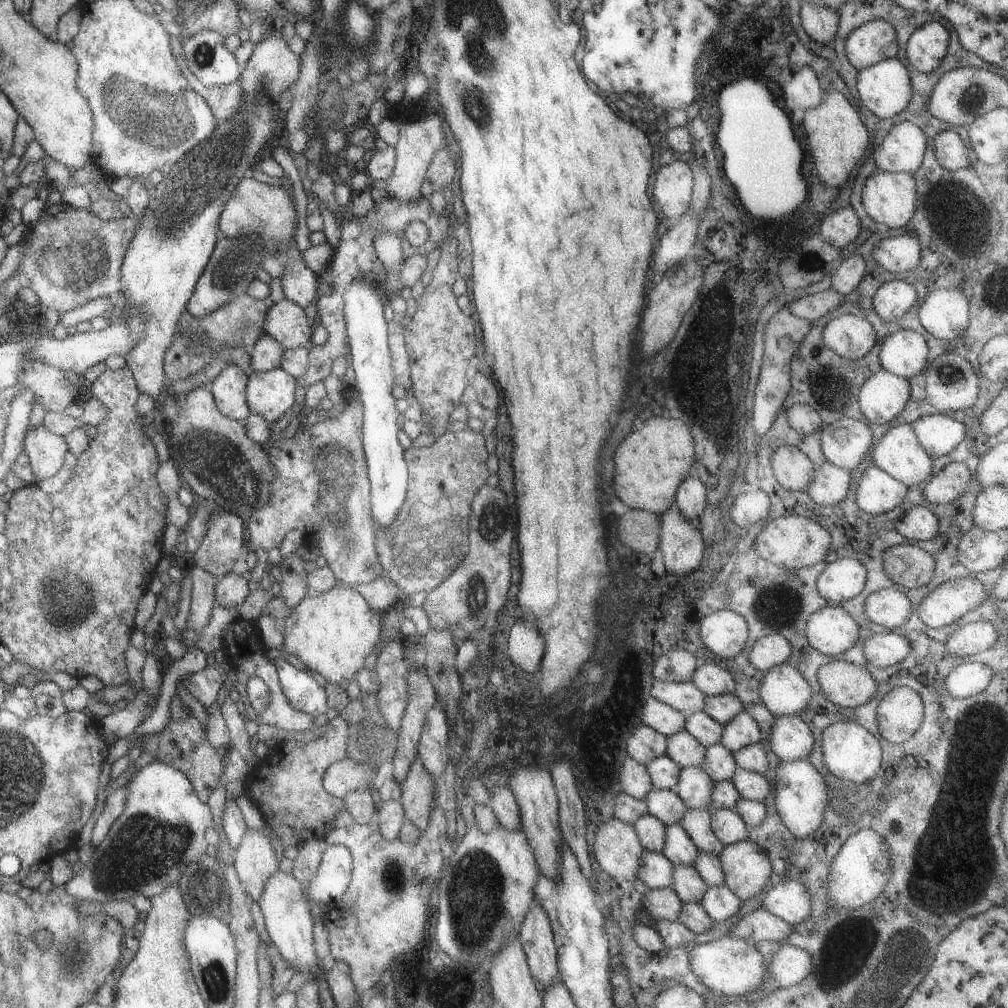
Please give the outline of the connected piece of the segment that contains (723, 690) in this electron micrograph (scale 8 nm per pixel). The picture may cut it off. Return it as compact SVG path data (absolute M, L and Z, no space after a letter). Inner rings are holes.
M703 662L697 672L691 678L691 684L695 688L699 688L705 696L723 696L723 694L733 694L735 692L735 682L733 682L733 674L729 674L729 670L717 666L717 664L709 664Z

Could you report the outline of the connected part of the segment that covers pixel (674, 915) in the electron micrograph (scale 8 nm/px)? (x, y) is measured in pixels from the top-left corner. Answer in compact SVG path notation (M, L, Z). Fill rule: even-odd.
M663 888L663 890L649 890L643 898L641 904L645 910L655 918L655 920L667 920L667 922L677 922L679 914L683 910L683 902L677 898L673 888Z

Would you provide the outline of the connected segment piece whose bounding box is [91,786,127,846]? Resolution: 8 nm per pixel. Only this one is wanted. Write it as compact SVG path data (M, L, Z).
M119 786L117 790L113 790L105 798L105 804L101 808L101 814L97 816L95 826L93 826L93 832L91 832L91 844L93 846L99 846L101 844L101 840L105 838L105 834L113 826L115 818L119 818L119 814L123 812L125 800L127 800L127 786Z

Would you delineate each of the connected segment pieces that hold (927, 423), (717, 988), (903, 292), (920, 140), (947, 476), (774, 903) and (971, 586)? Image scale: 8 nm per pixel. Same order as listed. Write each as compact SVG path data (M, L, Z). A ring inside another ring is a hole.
M933 414L923 416L915 422L911 422L911 428L921 444L921 448L935 460L945 454L951 454L951 450L965 440L965 424L949 418L947 414Z
M721 938L719 942L693 944L689 952L689 966L693 974L711 992L723 996L743 996L755 992L767 978L767 958L749 942L737 938Z
M901 280L883 282L873 294L873 312L877 312L877 316L885 322L899 320L909 310L917 308L917 304L919 298L915 286Z
M899 122L875 150L869 150L869 158L873 158L877 170L889 174L915 174L921 166L925 148L927 140L921 128L911 122Z
M951 462L937 474L931 474L927 482L923 482L923 498L927 500L929 506L931 504L945 506L963 496L969 490L971 482L973 478L969 474L967 464Z
M781 882L777 886L767 886L761 892L761 910L775 914L777 918L789 922L791 926L801 924L809 918L813 908L811 892L799 882Z
M955 578L933 588L917 606L917 616L929 628L957 624L963 614L981 606L987 598L987 586L971 578Z

